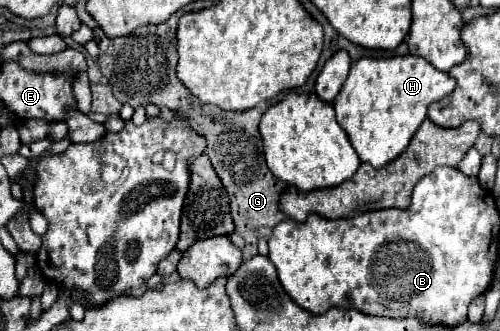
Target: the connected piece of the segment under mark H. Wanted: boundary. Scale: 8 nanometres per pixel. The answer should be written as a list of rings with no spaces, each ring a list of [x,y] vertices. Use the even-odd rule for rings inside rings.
[[[410,54],[408,56],[380,58],[380,60],[360,58],[358,62],[352,64],[350,74],[348,74],[342,90],[334,98],[334,110],[336,110],[338,124],[346,130],[360,160],[370,162],[374,168],[380,168],[380,166],[394,162],[406,150],[406,146],[410,144],[418,126],[424,122],[428,106],[432,102],[438,102],[438,100],[450,96],[454,86],[456,86],[456,80],[452,76],[448,76],[446,72],[434,70],[430,66],[430,62],[426,62],[424,58],[414,58]]]

